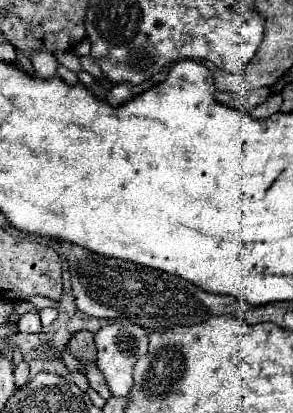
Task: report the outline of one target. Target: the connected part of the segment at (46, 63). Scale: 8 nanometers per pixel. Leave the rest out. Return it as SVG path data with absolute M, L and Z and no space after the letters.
M36 49L36 51L30 55L30 61L32 61L34 71L36 71L38 75L42 75L42 77L52 77L52 75L56 75L56 65L58 65L58 61L56 61L56 57L54 57L52 53L46 53L46 51L42 51L42 49Z

